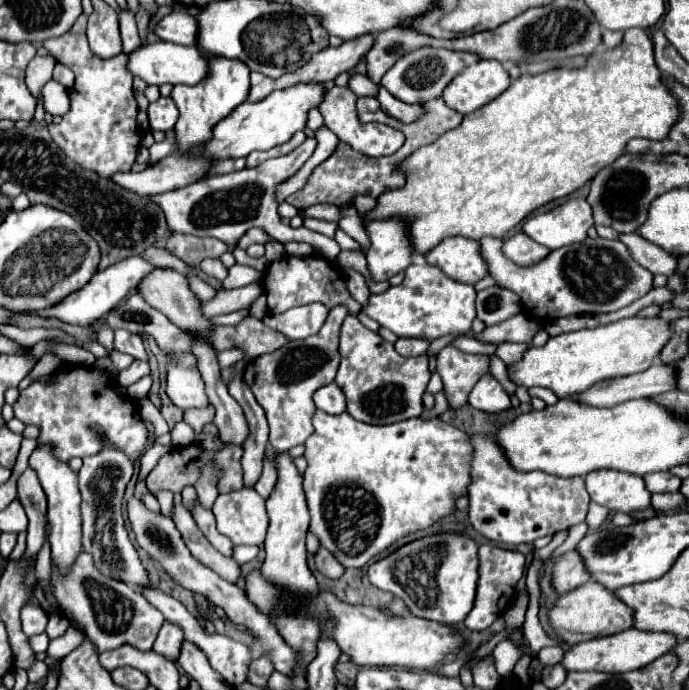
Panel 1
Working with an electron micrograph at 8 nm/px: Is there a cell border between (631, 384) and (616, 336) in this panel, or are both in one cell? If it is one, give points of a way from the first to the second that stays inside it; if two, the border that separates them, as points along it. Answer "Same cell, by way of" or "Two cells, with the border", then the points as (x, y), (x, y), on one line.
Two cells, with the border (577, 394), (585, 392), (592, 385), (598, 384), (598, 381), (641, 373), (652, 365), (659, 364), (660, 361)

